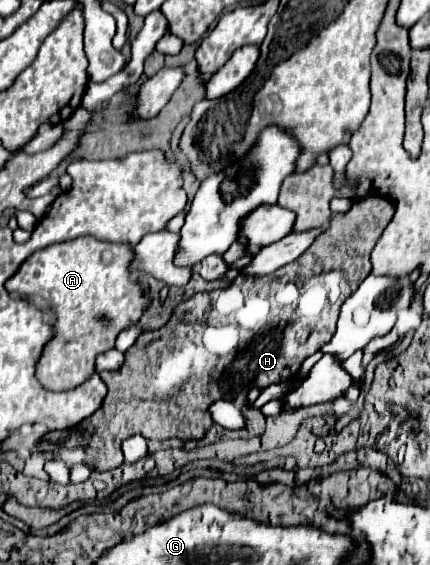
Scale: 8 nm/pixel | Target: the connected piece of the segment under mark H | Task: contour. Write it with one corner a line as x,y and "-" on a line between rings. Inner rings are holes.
384,197
360,199
352,205
348,213
334,215
328,223
328,231
316,237
314,243
308,247
308,251
304,251
304,255
300,255
300,259
296,259
294,263
282,267
274,275
262,277
238,275
227,288
219,290
219,297
214,305
219,312
219,325
206,327
206,315
210,307
204,305
204,295
194,295
190,301
178,305
164,327
156,331
146,331
136,339
136,343
126,351
126,361
118,371
102,373
102,379
108,387
108,395
102,407
76,427
64,431
48,431
42,437
42,443
60,445
72,433
84,433
88,435
86,453
94,457
92,459
94,469
110,471
124,461
122,441
126,441
134,433
158,441
170,437
202,439
204,433
212,427
212,419
208,411
212,403
220,399
234,401
240,393
246,395
254,387
262,391
272,383
294,381
298,377
304,359
308,359
312,353
316,353
322,345
326,345
332,339
336,331
340,305
344,303
344,299
348,299
348,295
352,295
352,291
356,291
360,279
364,279
364,275
370,273
370,251
376,245
376,239
384,231
386,223
392,219
392,215
394,215
394,203
390,199
-
294,287
298,289
298,297
294,301
276,303
276,295
280,291
290,291

